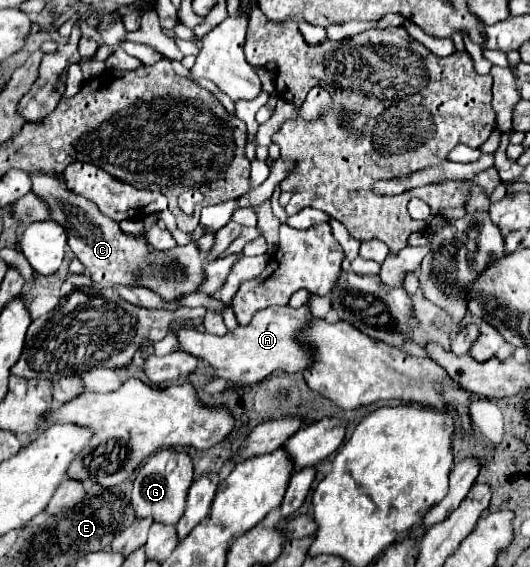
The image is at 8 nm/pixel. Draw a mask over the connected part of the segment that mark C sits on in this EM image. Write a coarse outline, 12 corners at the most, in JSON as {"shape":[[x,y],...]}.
{"shape":[[57,175],[31,193],[67,231],[99,287],[139,285],[165,301],[205,279],[195,243],[155,251],[73,195]]}

